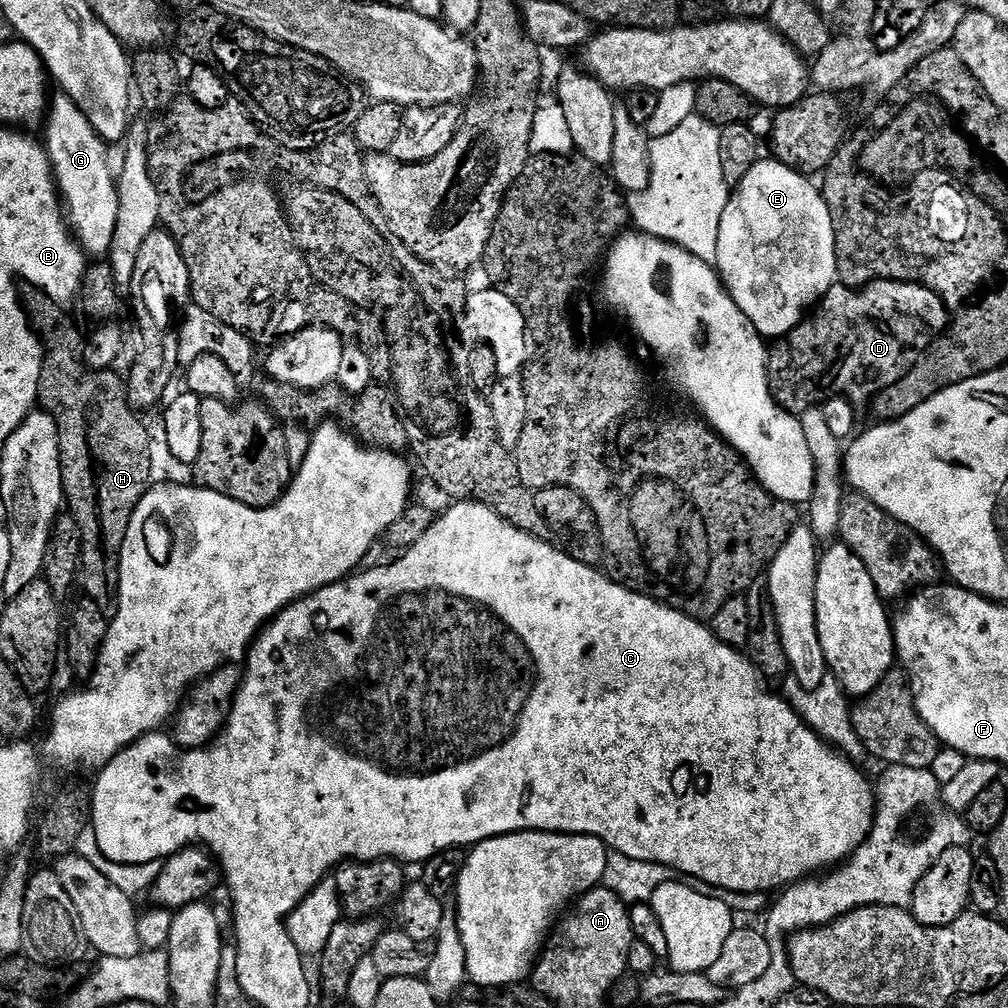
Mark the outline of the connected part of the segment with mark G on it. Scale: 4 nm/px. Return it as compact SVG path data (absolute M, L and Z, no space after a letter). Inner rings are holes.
M57 94L53 100L51 97L43 124L42 148L52 170L59 199L66 209L71 235L89 257L107 257L112 251L120 213L118 180L114 172L112 176L112 168L108 165L109 145L104 143L94 126L90 126L86 114L82 114L73 100L63 94Z

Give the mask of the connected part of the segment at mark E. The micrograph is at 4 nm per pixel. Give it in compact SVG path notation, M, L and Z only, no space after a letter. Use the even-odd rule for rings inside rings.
M757 162L739 186L736 195L740 196L733 195L729 199L718 230L715 263L718 275L738 311L764 338L779 338L794 331L809 309L833 291L832 283L835 285L838 280L836 235L828 204L817 189L815 192L808 188L804 192L805 177L797 169L783 162L775 163Z

